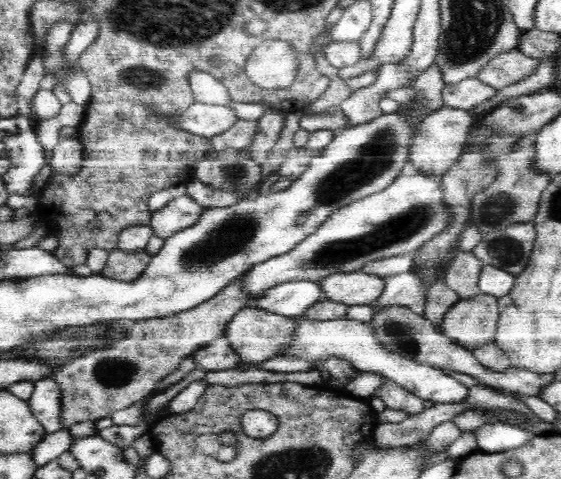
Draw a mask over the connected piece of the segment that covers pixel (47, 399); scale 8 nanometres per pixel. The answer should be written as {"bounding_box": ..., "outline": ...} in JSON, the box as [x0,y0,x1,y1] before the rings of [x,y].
{"bounding_box":[28,378,63,434],"outline":[[[43,378],[34,384],[35,390],[28,401],[33,415],[39,420],[45,433],[52,434],[61,431],[63,429],[61,425],[62,404],[55,378]]]}

